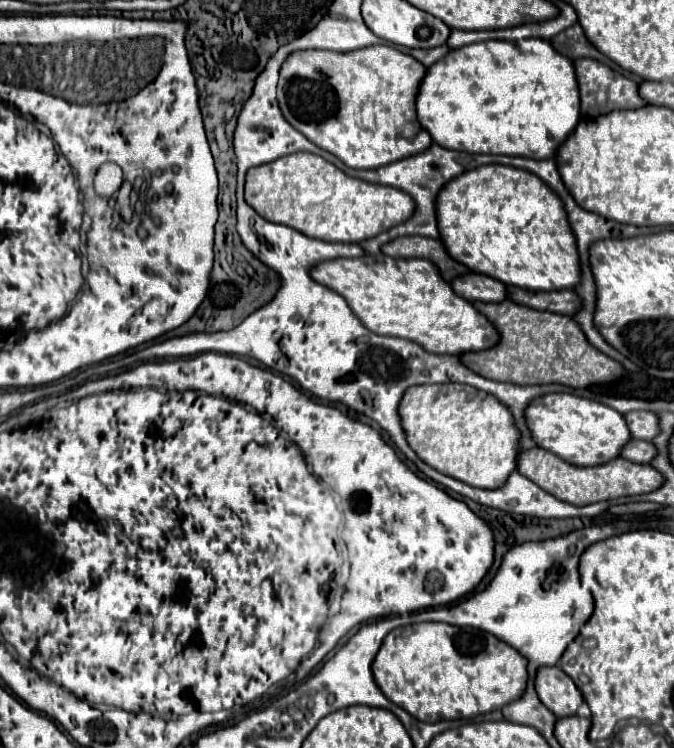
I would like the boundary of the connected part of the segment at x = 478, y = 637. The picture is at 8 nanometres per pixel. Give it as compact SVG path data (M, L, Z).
M414 623L394 629L384 639L372 663L374 679L382 693L392 703L406 709L412 717L424 723L436 723L444 719L472 719L494 709L502 709L524 693L524 685L528 685L526 667L528 663L524 663L524 657L520 657L518 651L512 651L508 643L496 639L492 633L446 623Z

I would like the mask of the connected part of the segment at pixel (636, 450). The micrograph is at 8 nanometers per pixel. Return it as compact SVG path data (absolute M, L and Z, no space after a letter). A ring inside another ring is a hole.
M632 439L632 443L628 443L628 447L624 447L622 451L622 457L634 463L652 463L656 455L658 455L656 445L650 441L640 441L640 439Z

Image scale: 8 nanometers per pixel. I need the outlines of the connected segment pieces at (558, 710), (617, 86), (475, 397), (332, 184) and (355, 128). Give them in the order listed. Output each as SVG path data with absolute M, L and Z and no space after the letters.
M542 667L536 675L536 693L540 701L558 717L576 715L584 703L580 689L560 667Z
M576 59L574 63L578 87L580 87L580 101L582 101L582 119L598 119L602 115L608 115L616 109L640 109L648 103L638 93L638 83L620 75L618 71L610 69L608 65L596 61L596 59Z
M460 383L410 387L400 401L400 417L410 447L436 471L480 489L496 489L518 469L520 431L504 403Z
M292 153L250 169L244 197L258 215L272 223L294 227L314 239L340 243L360 243L406 223L416 207L404 191L348 177L314 153Z
M372 45L348 53L332 51L296 51L280 69L278 103L292 127L304 133L312 143L330 151L352 169L376 169L392 159L416 155L432 145L432 137L416 121L416 97L426 67L414 57L396 51L390 45Z

